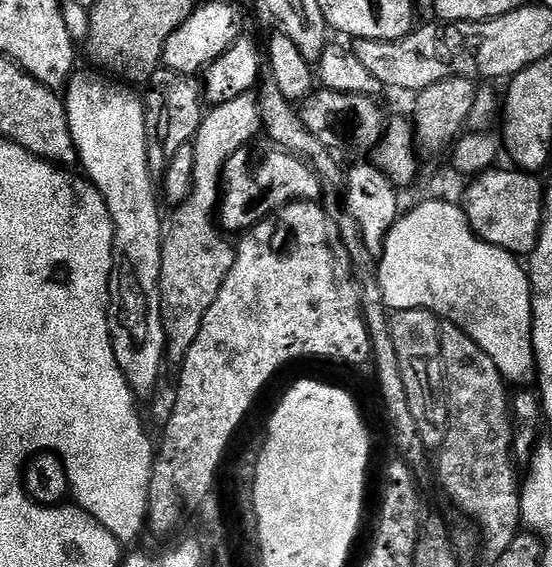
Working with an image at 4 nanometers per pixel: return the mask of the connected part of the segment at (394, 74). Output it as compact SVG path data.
M443 24L425 26L421 35L410 33L407 38L400 38L398 42L376 42L374 38L358 38L352 43L351 53L357 58L359 64L381 82L382 87L393 90L413 90L412 92L431 88L431 84L441 82L450 75L447 58L451 50L441 46L439 39L447 36L448 27Z

